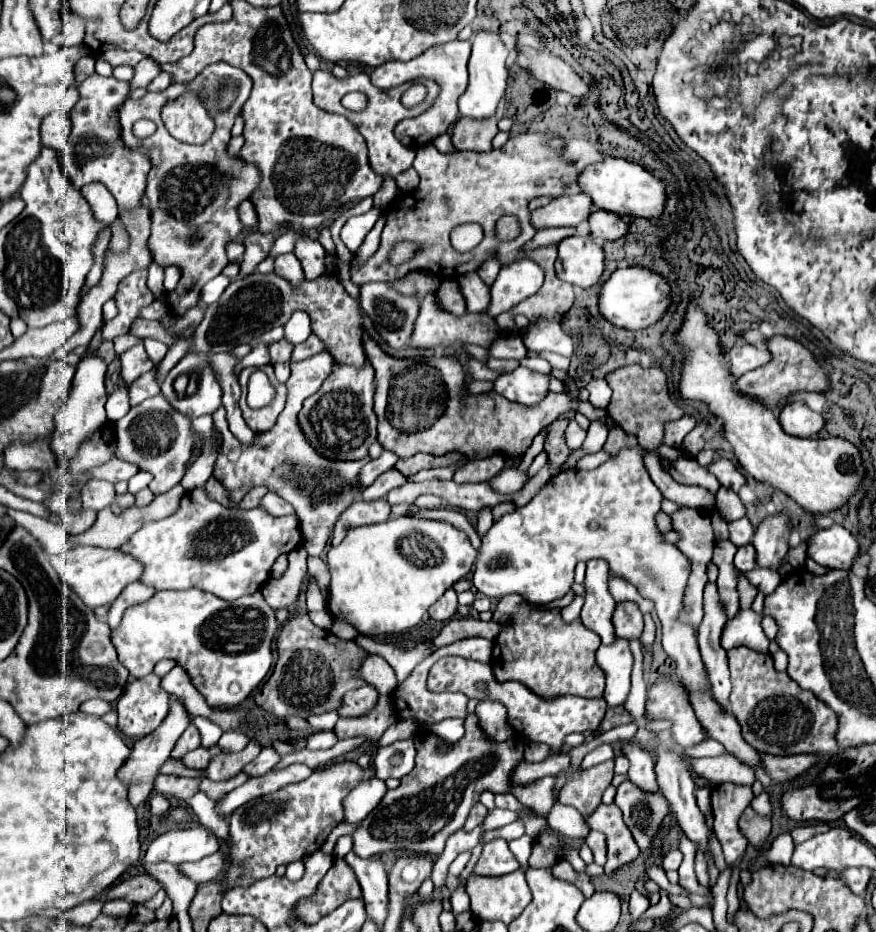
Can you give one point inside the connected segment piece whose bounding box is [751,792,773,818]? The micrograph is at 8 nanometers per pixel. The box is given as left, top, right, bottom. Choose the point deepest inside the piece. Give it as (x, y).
(761, 803)

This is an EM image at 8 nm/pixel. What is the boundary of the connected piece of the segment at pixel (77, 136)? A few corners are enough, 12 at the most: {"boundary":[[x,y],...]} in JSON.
{"boundary":[[93,74],[71,110],[73,186],[101,182],[141,204],[151,162],[121,142],[111,114],[129,82]]}

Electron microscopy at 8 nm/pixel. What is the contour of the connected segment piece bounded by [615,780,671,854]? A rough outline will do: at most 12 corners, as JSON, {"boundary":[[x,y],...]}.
{"boundary":[[629,780],[615,804],[645,854],[669,814],[661,794],[645,794]]}

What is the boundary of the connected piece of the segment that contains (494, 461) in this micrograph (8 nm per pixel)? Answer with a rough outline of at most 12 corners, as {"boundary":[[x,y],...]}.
{"boundary":[[505,456],[469,460],[453,482],[487,482],[505,468]]}

